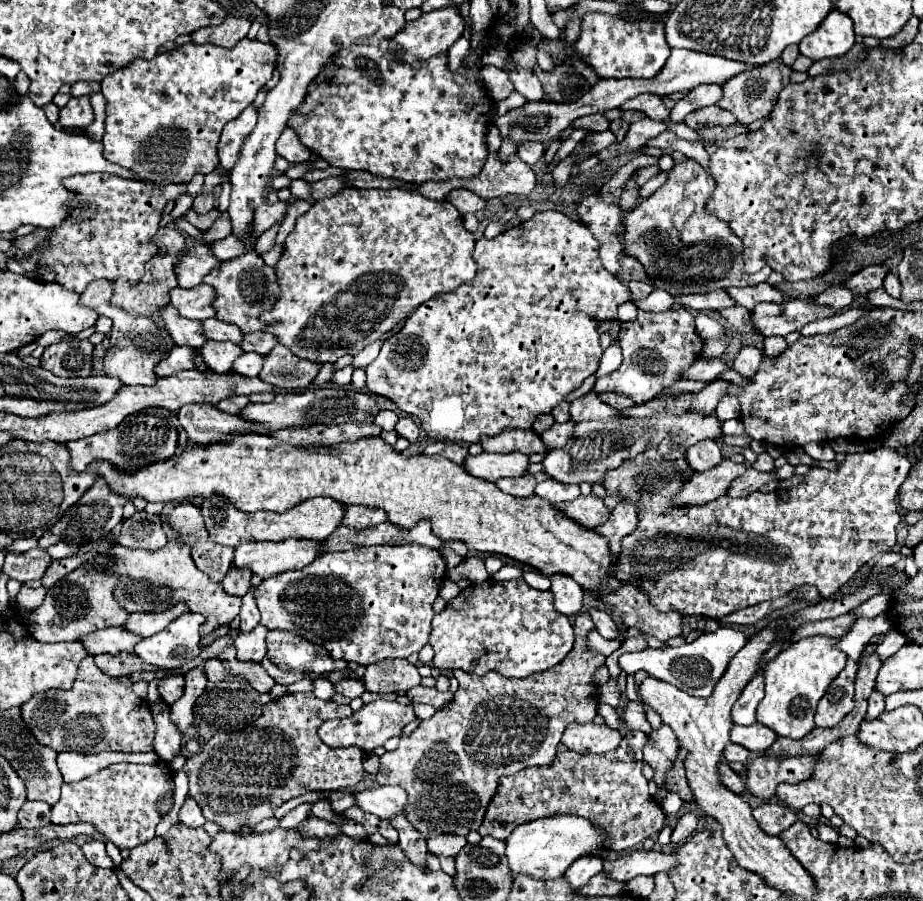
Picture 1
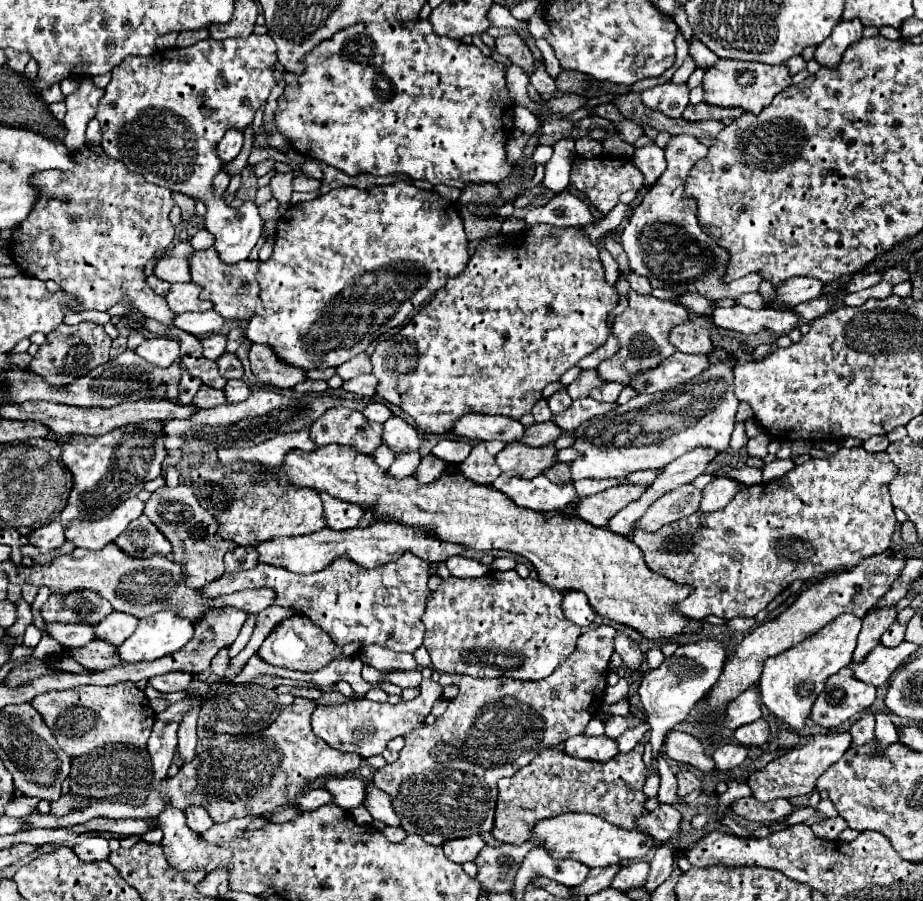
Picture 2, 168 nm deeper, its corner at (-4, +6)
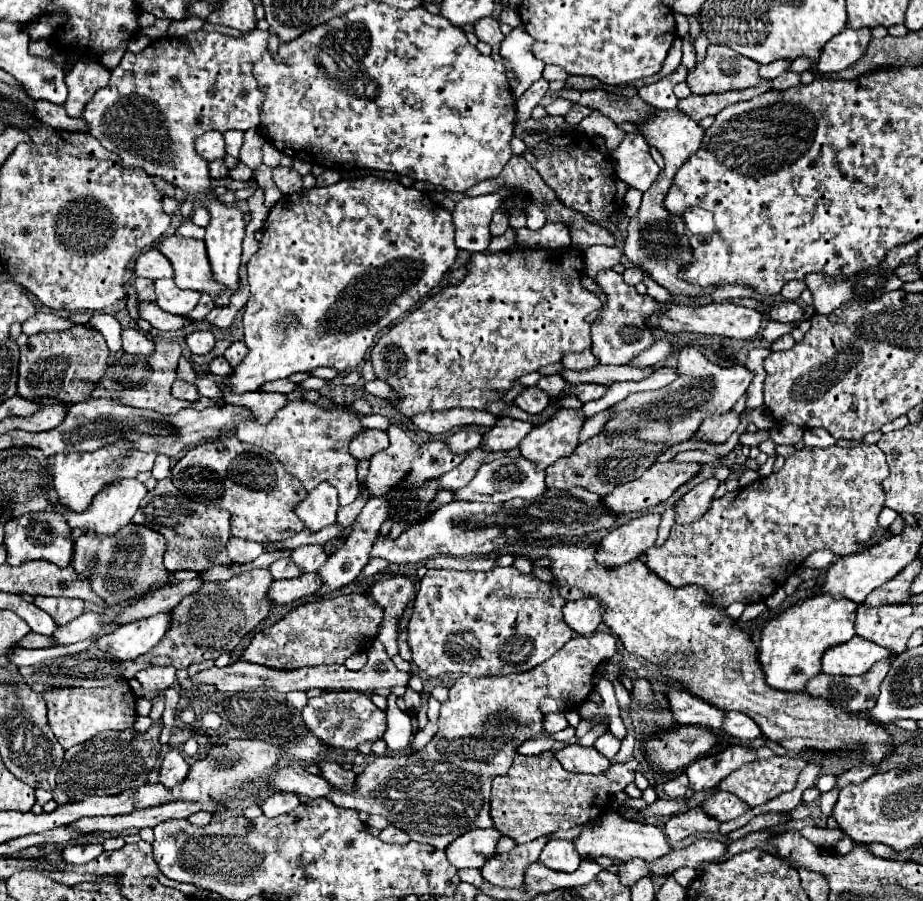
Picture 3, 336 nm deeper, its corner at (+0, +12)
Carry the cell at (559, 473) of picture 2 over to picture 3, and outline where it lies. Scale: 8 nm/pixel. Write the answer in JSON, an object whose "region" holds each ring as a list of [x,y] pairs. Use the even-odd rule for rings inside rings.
{"region":[[[596,434],[588,438],[584,444],[576,448],[576,452],[568,458],[562,458],[546,468],[546,486],[548,488],[574,488],[582,486],[590,492],[606,496],[624,482],[632,482],[640,478],[666,448],[662,444],[652,444],[640,440],[636,434]]]}

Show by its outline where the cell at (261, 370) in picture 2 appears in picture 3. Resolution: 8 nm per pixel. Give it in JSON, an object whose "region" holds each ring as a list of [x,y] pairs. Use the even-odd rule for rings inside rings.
{"region":[[[232,342],[230,348],[224,352],[224,358],[230,362],[230,366],[238,366],[246,354],[248,354],[248,346],[244,342]]]}

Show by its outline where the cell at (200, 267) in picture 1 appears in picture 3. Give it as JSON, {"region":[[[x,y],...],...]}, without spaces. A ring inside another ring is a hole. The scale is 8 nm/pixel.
{"region":[[[156,248],[144,252],[138,256],[136,266],[134,266],[134,274],[140,278],[172,278],[172,264],[168,262],[168,258],[164,258],[162,254],[158,254]]]}

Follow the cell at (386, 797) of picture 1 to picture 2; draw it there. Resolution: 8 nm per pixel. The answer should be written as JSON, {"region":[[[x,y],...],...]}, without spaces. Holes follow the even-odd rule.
{"region":[[[332,778],[326,782],[326,788],[336,796],[336,806],[344,810],[362,806],[368,798],[366,782],[360,778]]]}

